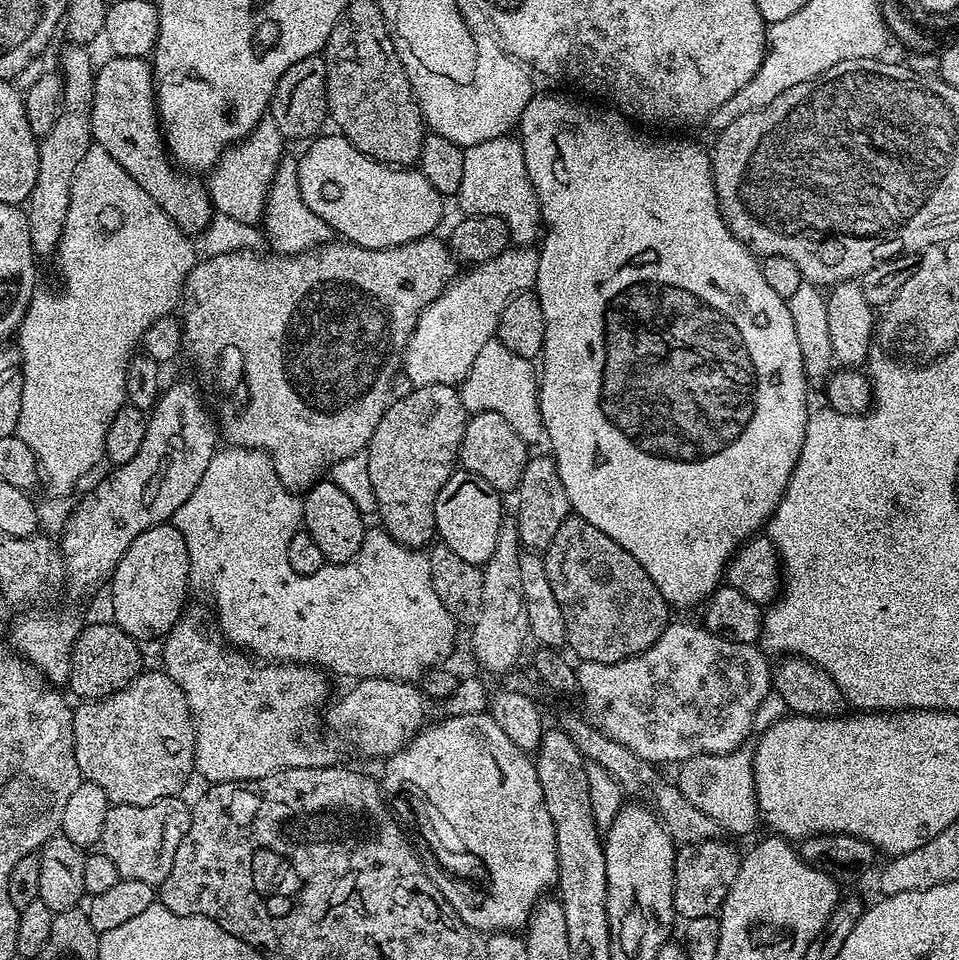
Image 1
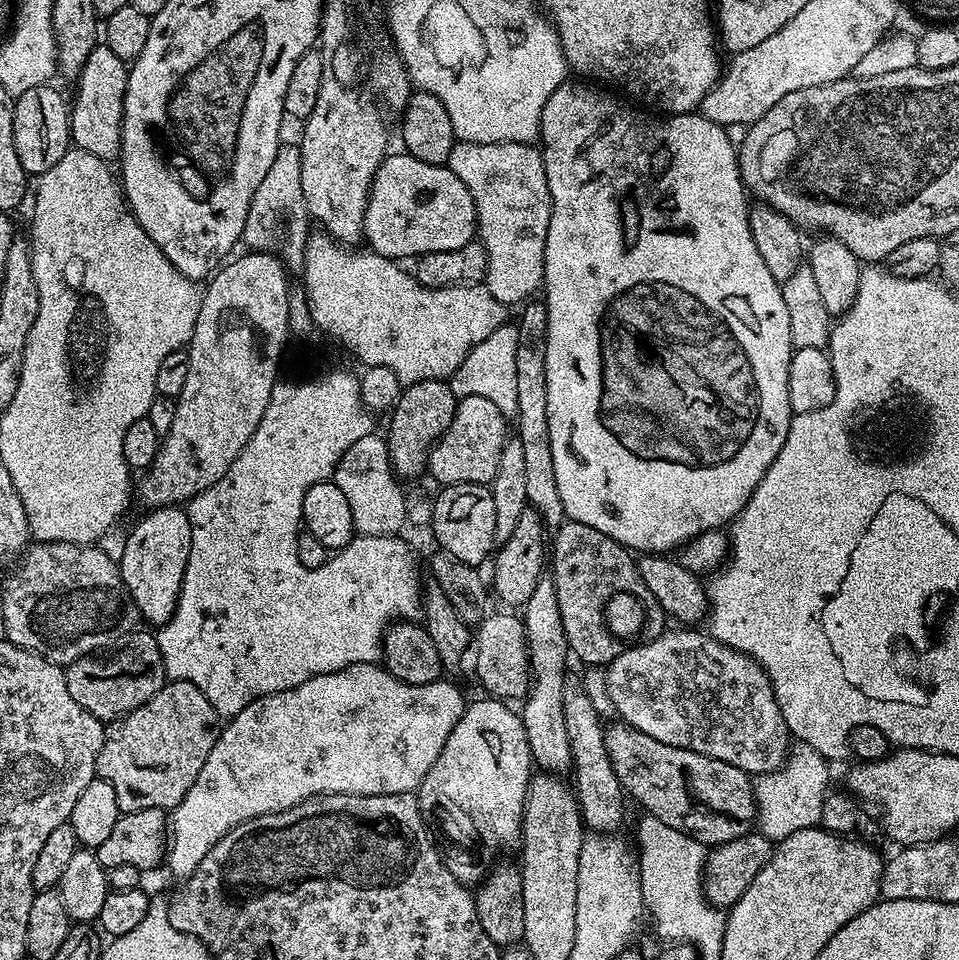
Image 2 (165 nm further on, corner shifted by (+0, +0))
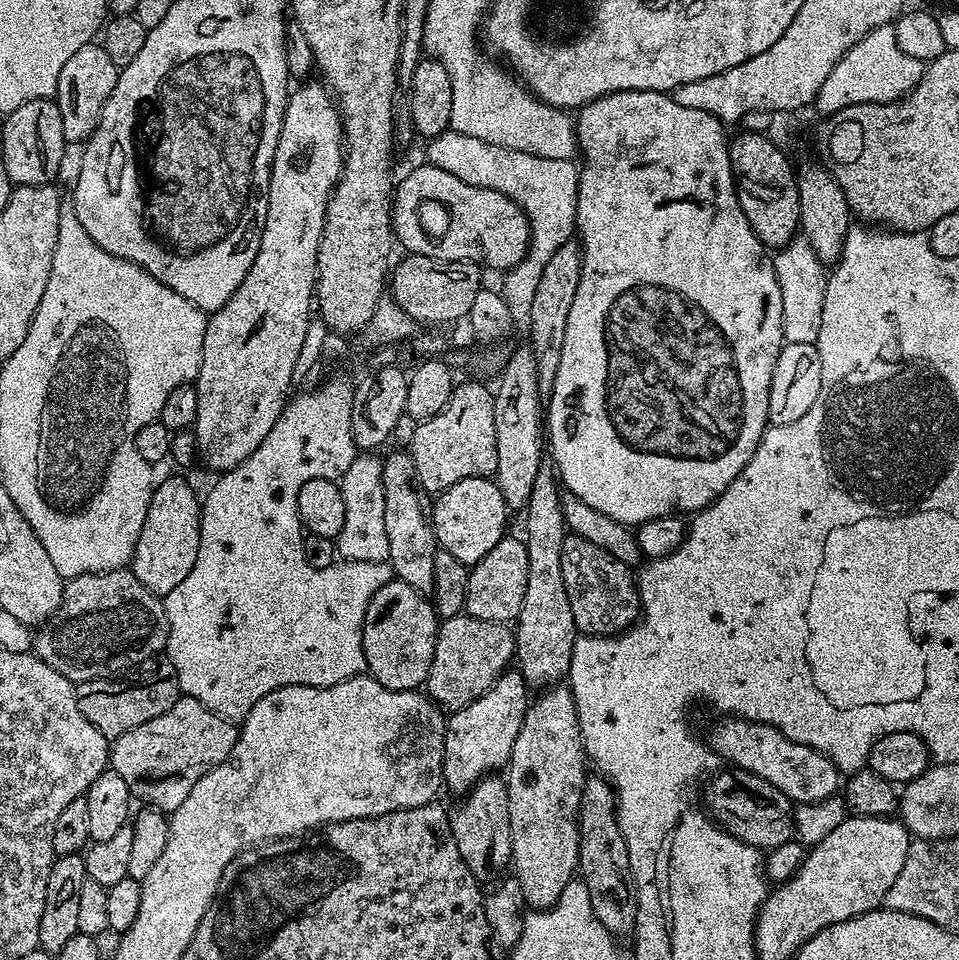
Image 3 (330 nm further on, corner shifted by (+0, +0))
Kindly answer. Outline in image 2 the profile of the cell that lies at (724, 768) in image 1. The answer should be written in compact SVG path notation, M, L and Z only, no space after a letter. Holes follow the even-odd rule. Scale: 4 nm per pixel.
M795 741L789 747L788 759L780 769L761 773L753 783L756 802L756 826L768 840L777 844L800 829L817 827L822 802L830 790L830 764L808 743Z

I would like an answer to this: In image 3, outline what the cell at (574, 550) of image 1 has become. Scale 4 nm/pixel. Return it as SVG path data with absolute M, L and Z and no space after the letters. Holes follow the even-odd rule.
M565 535L562 542L562 582L566 582L566 598L570 598L570 610L574 614L577 633L586 636L615 636L631 628L640 618L640 589L633 569L618 562L618 558L602 550L602 546L586 542L586 538Z

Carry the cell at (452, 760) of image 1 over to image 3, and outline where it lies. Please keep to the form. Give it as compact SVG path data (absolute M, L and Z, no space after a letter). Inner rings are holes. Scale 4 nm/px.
M506 670L474 702L465 708L455 709L447 717L444 726L444 783L443 787L452 792L466 794L470 789L484 779L485 776L503 769L507 765L510 754L514 750L514 738L518 738L518 730L522 730L524 715L530 703L530 689L524 676L518 670Z

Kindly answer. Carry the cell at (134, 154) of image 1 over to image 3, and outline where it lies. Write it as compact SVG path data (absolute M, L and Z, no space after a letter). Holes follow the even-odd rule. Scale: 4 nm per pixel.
M96 42L82 46L82 50L76 51L66 62L66 66L62 66L54 99L62 114L62 134L65 141L87 141L98 126L102 110L119 77L120 69L114 66L114 62L110 62L110 54L106 54L106 50Z

